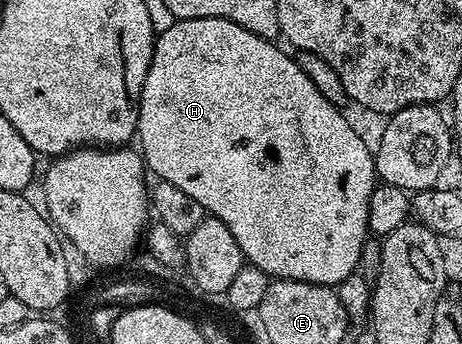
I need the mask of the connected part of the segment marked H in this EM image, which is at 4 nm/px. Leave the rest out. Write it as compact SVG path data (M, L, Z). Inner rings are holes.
M192 18L170 22L163 32L161 29L157 33L154 41L152 62L148 66L144 90L138 103L136 140L142 143L140 155L145 167L153 175L155 172L158 180L172 182L172 186L196 198L202 209L224 222L249 263L264 270L271 278L337 286L356 272L361 261L362 244L368 239L368 202L376 183L374 152L371 145L370 148L366 145L365 138L346 121L343 109L328 102L328 98L324 98L324 94L312 86L312 78L300 70L297 59L289 51L281 52L278 46L275 41L260 38L252 34L252 30L244 30L244 26L236 26L236 22L228 22L224 18Z

